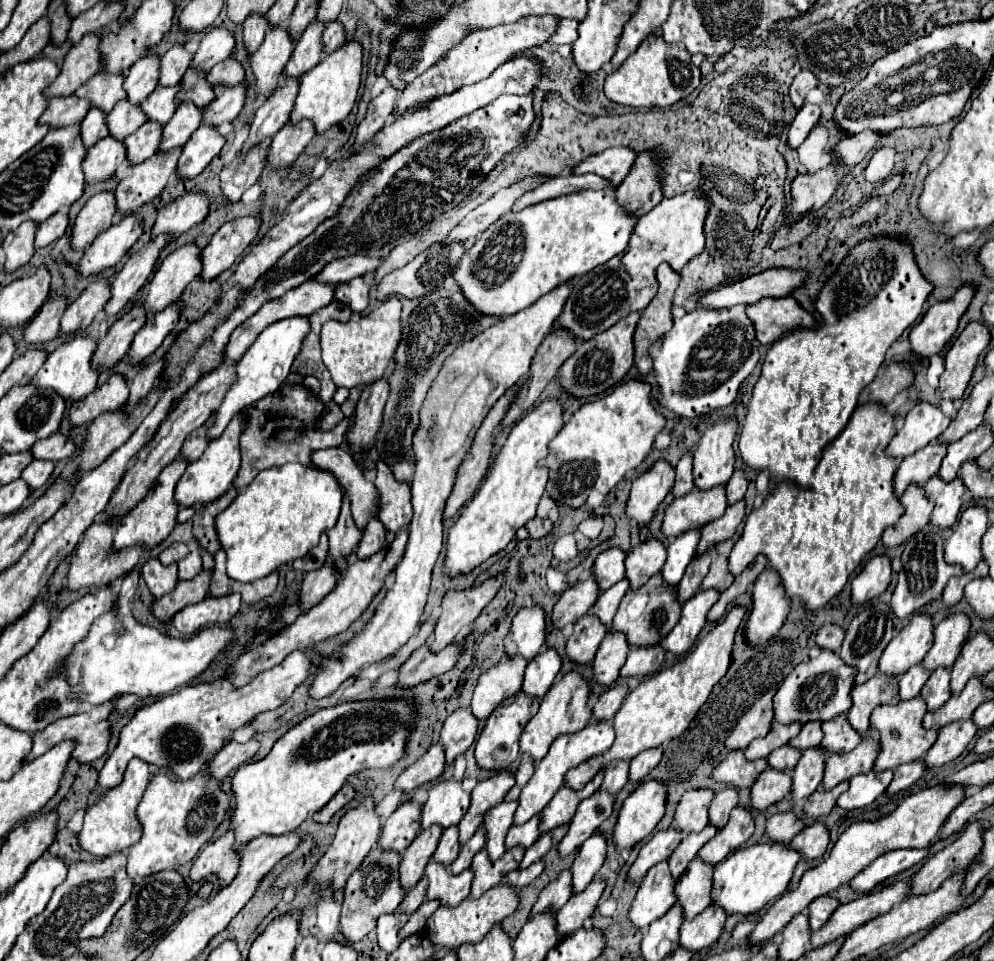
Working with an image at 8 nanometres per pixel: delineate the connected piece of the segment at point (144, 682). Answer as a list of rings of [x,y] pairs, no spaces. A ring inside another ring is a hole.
[[[132,569],[122,579],[118,597],[118,617],[98,617],[88,637],[68,657],[68,681],[72,685],[72,695],[80,701],[100,705],[124,693],[134,693],[138,697],[168,695],[178,687],[190,683],[202,671],[206,671],[208,665],[226,647],[232,645],[234,627],[208,627],[188,639],[176,639],[170,635],[162,635],[154,627],[138,623],[130,615],[130,597],[134,597],[136,593],[138,579],[140,569]]]

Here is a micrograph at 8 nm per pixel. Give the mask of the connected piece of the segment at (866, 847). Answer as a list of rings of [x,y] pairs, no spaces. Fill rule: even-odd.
[[[936,785],[930,789],[924,789],[916,795],[910,795],[908,799],[904,799],[894,813],[890,813],[884,819],[878,821],[864,821],[864,823],[852,823],[836,841],[836,845],[832,847],[830,855],[822,861],[816,863],[810,871],[804,873],[804,877],[800,879],[798,887],[792,893],[784,893],[784,897],[780,897],[762,917],[762,921],[756,925],[756,929],[752,931],[750,939],[752,943],[766,943],[770,941],[778,931],[784,929],[784,925],[796,915],[802,913],[808,903],[812,903],[814,899],[828,895],[830,891],[838,889],[842,883],[848,883],[852,877],[856,877],[856,873],[860,873],[860,869],[864,869],[866,865],[870,865],[876,857],[894,851],[894,849],[912,849],[912,847],[928,847],[940,833],[940,829],[944,827],[948,815],[960,805],[960,801],[964,801],[966,797],[966,789],[962,785]]]

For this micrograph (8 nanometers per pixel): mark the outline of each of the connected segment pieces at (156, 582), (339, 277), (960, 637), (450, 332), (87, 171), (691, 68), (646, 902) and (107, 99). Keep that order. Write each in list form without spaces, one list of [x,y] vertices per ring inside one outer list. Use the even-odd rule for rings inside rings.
[[[150,559],[142,565],[142,577],[154,597],[170,593],[178,585],[178,567],[162,565],[158,559]]]
[[[352,255],[352,257],[340,257],[336,261],[330,261],[318,275],[312,277],[312,281],[336,285],[340,281],[350,281],[352,277],[360,277],[366,273],[372,273],[380,267],[380,259],[370,259],[366,255]]]
[[[962,613],[950,615],[934,627],[934,645],[922,661],[922,667],[928,671],[950,669],[968,639],[970,619]]]
[[[448,283],[438,287],[436,291],[428,293],[420,307],[412,311],[408,317],[408,325],[402,333],[402,341],[396,351],[396,367],[390,375],[390,397],[384,409],[384,419],[380,431],[376,435],[376,449],[380,451],[380,459],[392,469],[396,481],[412,483],[414,479],[414,465],[416,455],[412,451],[412,437],[414,429],[420,421],[420,407],[426,399],[426,393],[440,373],[444,361],[466,341],[482,333],[484,329],[496,325],[502,317],[492,317],[480,313],[462,293],[458,283]]]
[[[112,137],[100,139],[92,149],[88,149],[82,161],[86,183],[110,179],[122,161],[124,161],[124,143]]]
[[[652,35],[622,63],[622,67],[606,77],[604,93],[610,101],[628,107],[670,107],[672,103],[688,97],[700,85],[702,73],[692,63],[692,55],[678,47],[668,45],[660,35]]]
[[[662,861],[646,873],[638,887],[638,893],[628,913],[632,927],[646,931],[652,921],[662,917],[676,903],[676,895],[672,893],[672,889],[674,881],[668,873],[668,863]]]
[[[96,73],[76,91],[76,97],[84,97],[94,107],[100,107],[104,113],[110,113],[118,101],[126,99],[122,81],[124,81],[124,75]]]

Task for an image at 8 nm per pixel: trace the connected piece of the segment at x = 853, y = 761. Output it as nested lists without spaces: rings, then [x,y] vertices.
[[[868,729],[862,737],[864,739],[856,749],[842,753],[842,755],[832,755],[826,759],[826,771],[824,771],[824,779],[820,787],[830,791],[838,783],[852,779],[854,775],[868,773],[872,769],[872,761],[876,759],[876,753],[878,753],[876,733]]]

